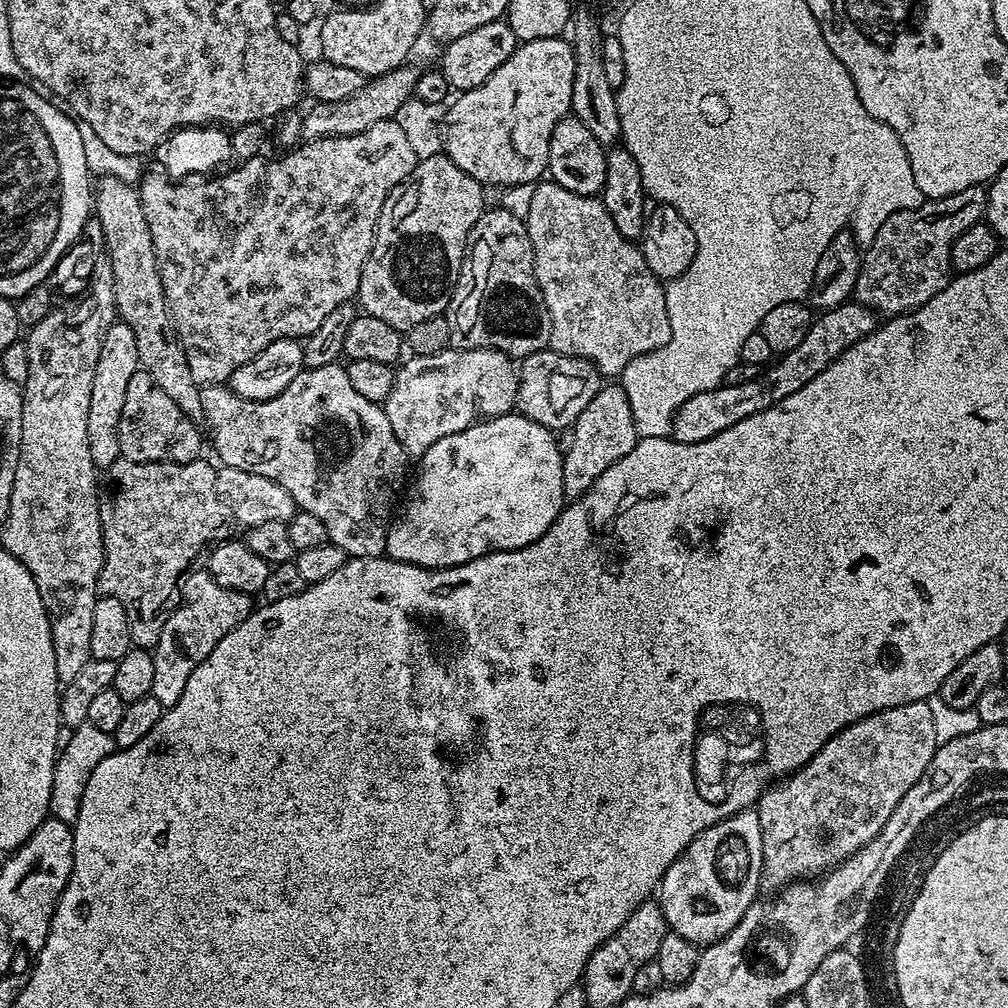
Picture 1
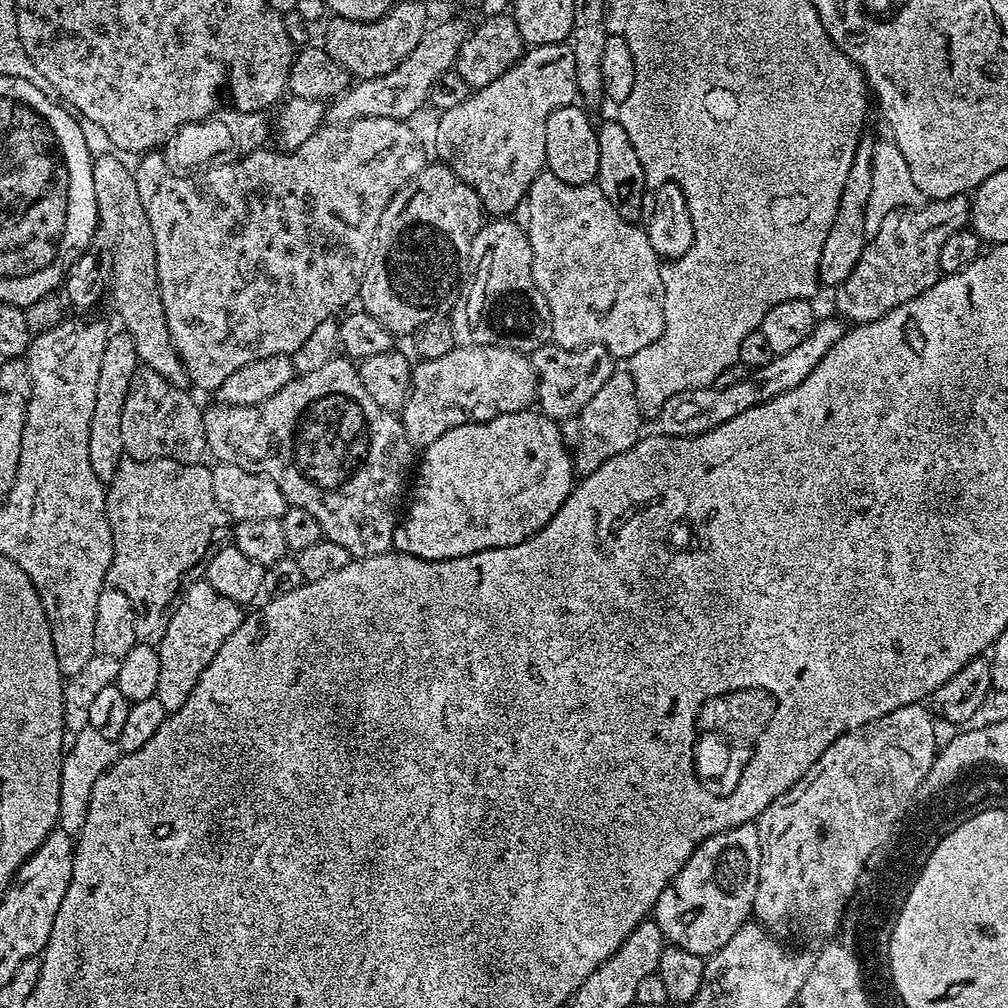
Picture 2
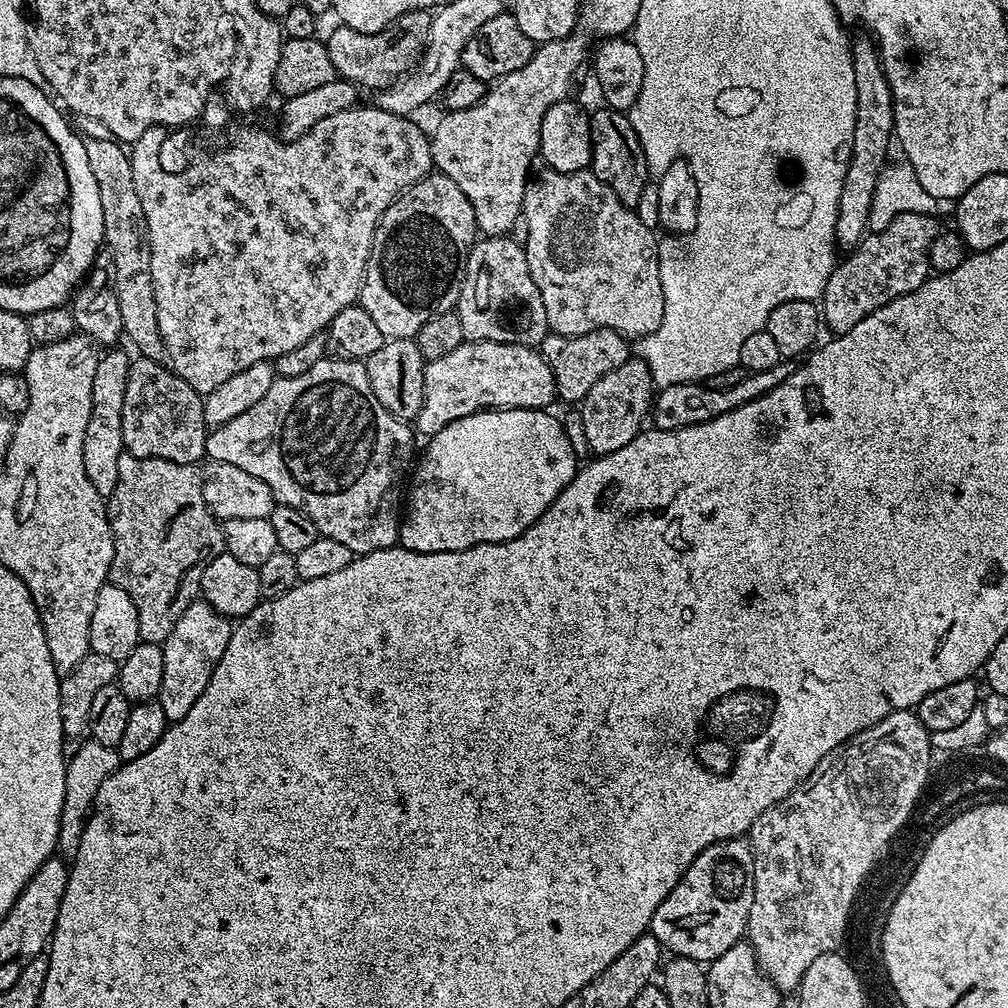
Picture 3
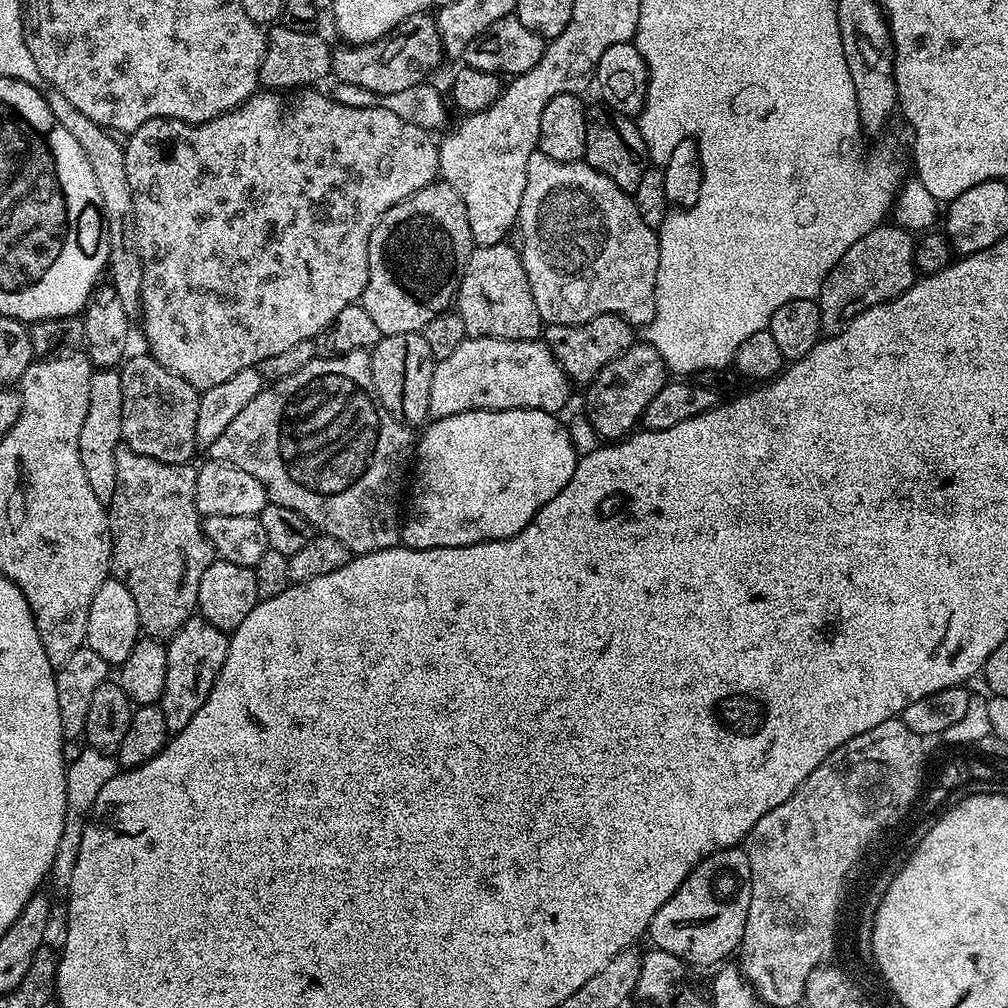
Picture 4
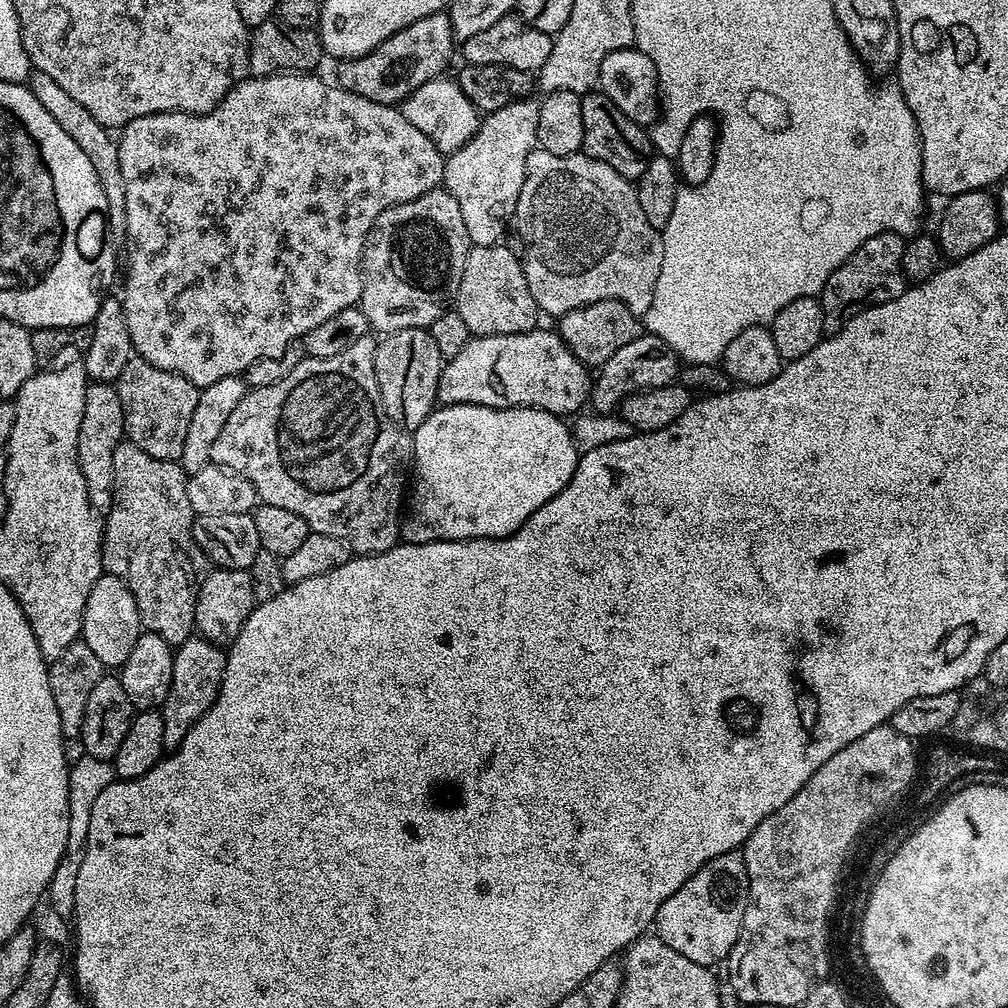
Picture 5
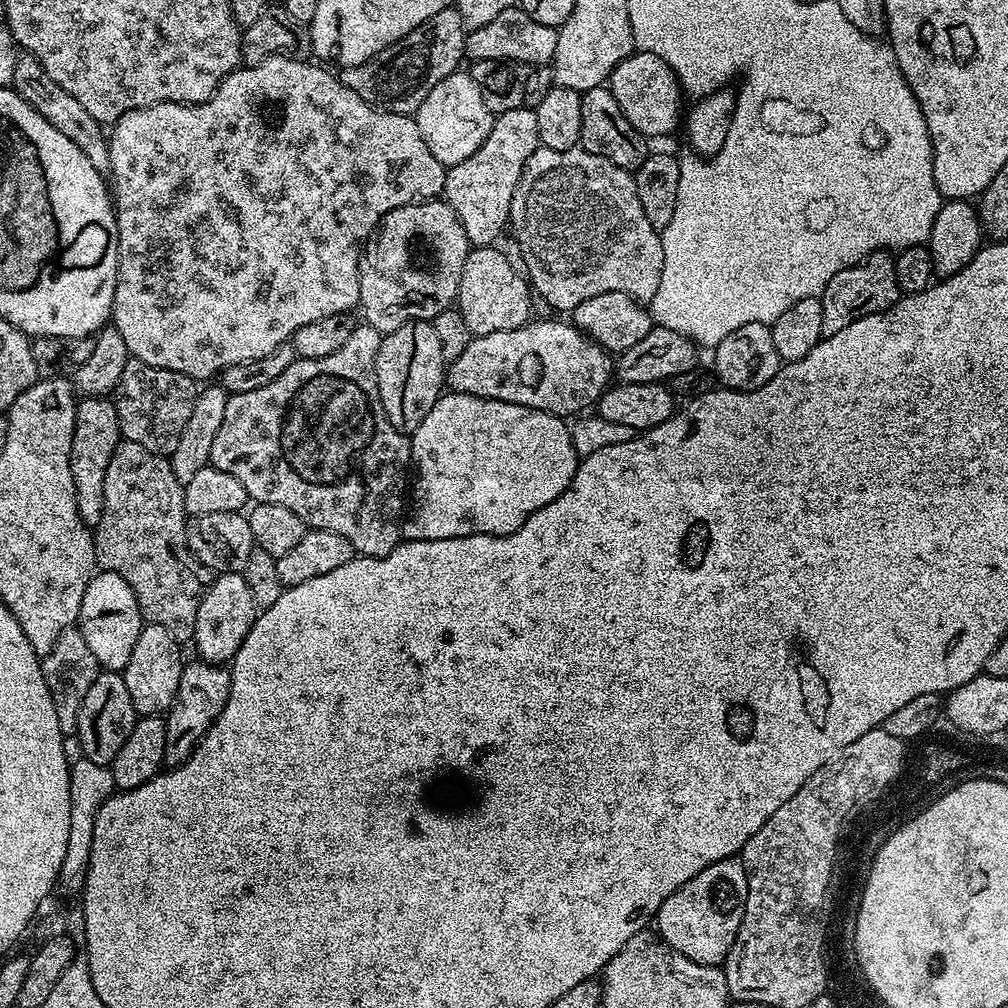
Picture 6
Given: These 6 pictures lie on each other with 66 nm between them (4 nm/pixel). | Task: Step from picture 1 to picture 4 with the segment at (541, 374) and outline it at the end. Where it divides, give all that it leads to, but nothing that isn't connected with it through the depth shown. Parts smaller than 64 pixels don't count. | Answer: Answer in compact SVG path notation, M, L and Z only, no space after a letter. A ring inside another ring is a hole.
M602 314L590 322L582 324L549 324L542 332L543 343L554 354L557 362L575 383L591 383L593 377L600 372L602 366L606 366L618 354L628 349L635 343L635 327L620 315Z

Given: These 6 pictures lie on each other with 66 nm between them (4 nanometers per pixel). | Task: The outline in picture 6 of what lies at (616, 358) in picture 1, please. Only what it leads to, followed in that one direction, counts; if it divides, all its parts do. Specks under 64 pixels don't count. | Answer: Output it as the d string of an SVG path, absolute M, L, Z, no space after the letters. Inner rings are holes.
M579 146L565 152L537 148L526 162L520 184L514 190L511 228L535 295L557 308L560 311L557 313L571 313L588 298L611 291L622 291L641 302L651 302L658 290L658 281L662 279L660 233L651 228L642 210L633 173L614 166L614 162L598 154L585 152Z

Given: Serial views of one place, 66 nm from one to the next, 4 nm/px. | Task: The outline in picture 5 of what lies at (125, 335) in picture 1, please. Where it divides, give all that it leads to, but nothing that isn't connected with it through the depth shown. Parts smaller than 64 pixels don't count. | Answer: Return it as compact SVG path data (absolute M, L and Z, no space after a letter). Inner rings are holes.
M89 383L86 390L86 406L82 410L82 426L78 430L78 466L82 470L82 478L86 478L86 494L90 498L90 506L97 513L107 513L114 498L114 450L121 440L125 439L124 415L122 414L122 398L118 394L115 383Z

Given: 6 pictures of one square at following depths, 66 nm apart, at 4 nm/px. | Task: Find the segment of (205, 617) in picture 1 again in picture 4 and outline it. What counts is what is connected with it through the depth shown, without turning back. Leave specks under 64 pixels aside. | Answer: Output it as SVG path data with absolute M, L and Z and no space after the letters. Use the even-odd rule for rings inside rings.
M193 614L167 641L166 686L158 703L166 718L169 733L181 732L190 718L198 714L202 702L210 698L210 690L226 662L229 639L229 633L218 630L218 626L206 622L203 616Z

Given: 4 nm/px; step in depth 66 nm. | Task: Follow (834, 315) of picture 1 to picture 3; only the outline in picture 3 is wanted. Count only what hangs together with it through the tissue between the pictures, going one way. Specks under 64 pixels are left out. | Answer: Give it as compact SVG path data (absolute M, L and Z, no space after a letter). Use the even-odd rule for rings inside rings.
M782 362L770 370L754 372L746 376L738 386L728 390L710 390L703 383L679 384L659 389L654 396L654 424L662 430L678 430L682 426L694 426L702 422L710 422L710 418L718 418L718 414L726 414L778 386L788 377L789 365Z

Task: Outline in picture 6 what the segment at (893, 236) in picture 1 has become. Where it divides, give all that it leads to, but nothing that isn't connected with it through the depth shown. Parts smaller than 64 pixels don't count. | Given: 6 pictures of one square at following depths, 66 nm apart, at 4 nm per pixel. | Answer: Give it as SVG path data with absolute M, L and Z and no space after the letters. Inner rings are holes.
M887 251L872 252L860 263L846 270L838 270L838 274L826 282L826 290L819 297L822 302L824 336L838 334L838 330L850 326L850 322L858 322L858 318L885 312L896 304L901 295L894 274L894 259Z

